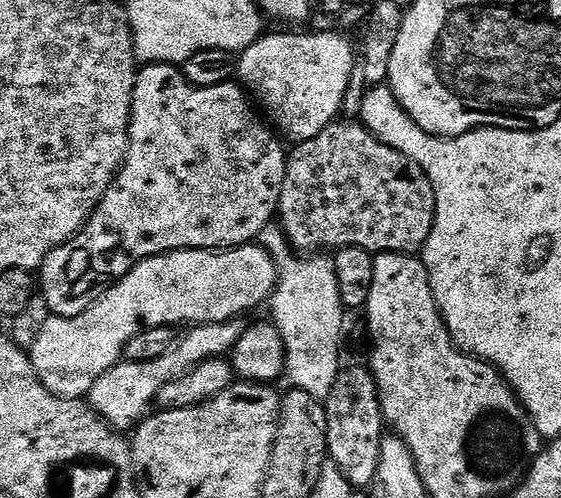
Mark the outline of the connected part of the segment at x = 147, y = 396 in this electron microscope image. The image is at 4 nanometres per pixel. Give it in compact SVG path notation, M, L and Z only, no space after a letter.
M237 319L189 328L185 332L188 334L185 337L183 334L176 344L166 351L166 355L162 355L158 359L150 359L146 363L121 360L119 365L110 367L110 371L106 371L106 375L99 377L94 383L94 387L86 394L92 410L100 416L101 421L105 421L117 431L135 430L149 410L153 408L158 391L162 391L162 387L166 387L166 383L186 375L186 371L190 371L195 365L206 359L231 354L246 328L245 322L242 322L243 320Z

